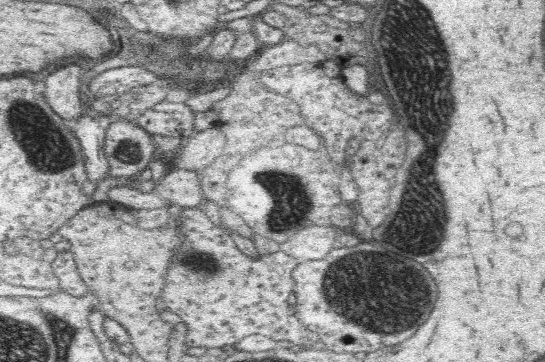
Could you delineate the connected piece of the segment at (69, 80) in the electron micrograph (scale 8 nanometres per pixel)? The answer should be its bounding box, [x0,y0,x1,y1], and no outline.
[41,63,84,123]

